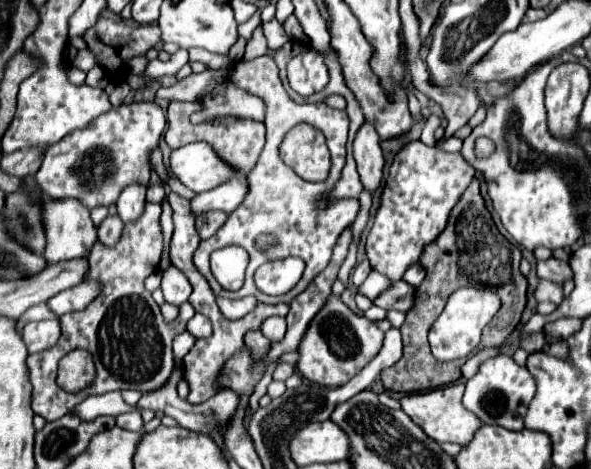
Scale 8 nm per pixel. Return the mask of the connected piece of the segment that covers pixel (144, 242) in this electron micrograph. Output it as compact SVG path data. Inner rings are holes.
M147 203L143 217L135 225L125 225L123 237L115 247L105 247L97 241L89 257L89 271L85 275L85 281L99 281L101 293L83 311L67 313L59 319L61 337L51 349L27 357L29 381L33 385L31 407L45 421L55 421L67 415L89 395L103 395L123 389L139 389L141 393L147 393L161 389L171 379L171 341L177 331L185 331L185 325L195 315L195 309L191 309L189 303L183 303L177 319L167 323L161 315L159 305L145 289L143 281L159 269L161 249L163 233L159 203ZM71 349L89 351L97 367L95 381L77 393L69 393L57 385L57 363Z

